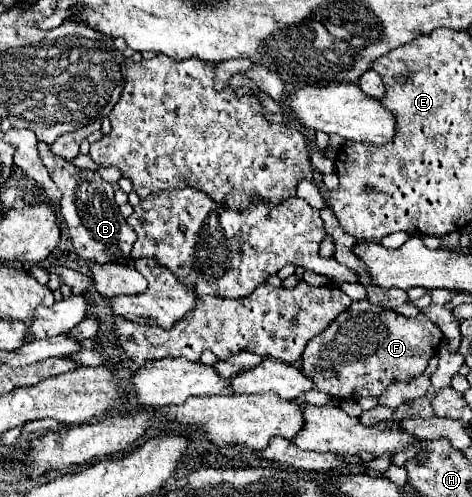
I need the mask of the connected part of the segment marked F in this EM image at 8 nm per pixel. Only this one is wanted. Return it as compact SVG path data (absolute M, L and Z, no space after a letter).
M360 300L352 302L350 308L344 310L320 336L308 342L302 356L302 370L308 378L314 380L320 392L326 392L330 396L338 396L344 400L362 396L382 396L390 384L410 382L420 376L426 370L428 360L436 354L442 336L442 330L432 324L424 314L418 314L416 318L406 318L398 312L374 306L368 300Z

